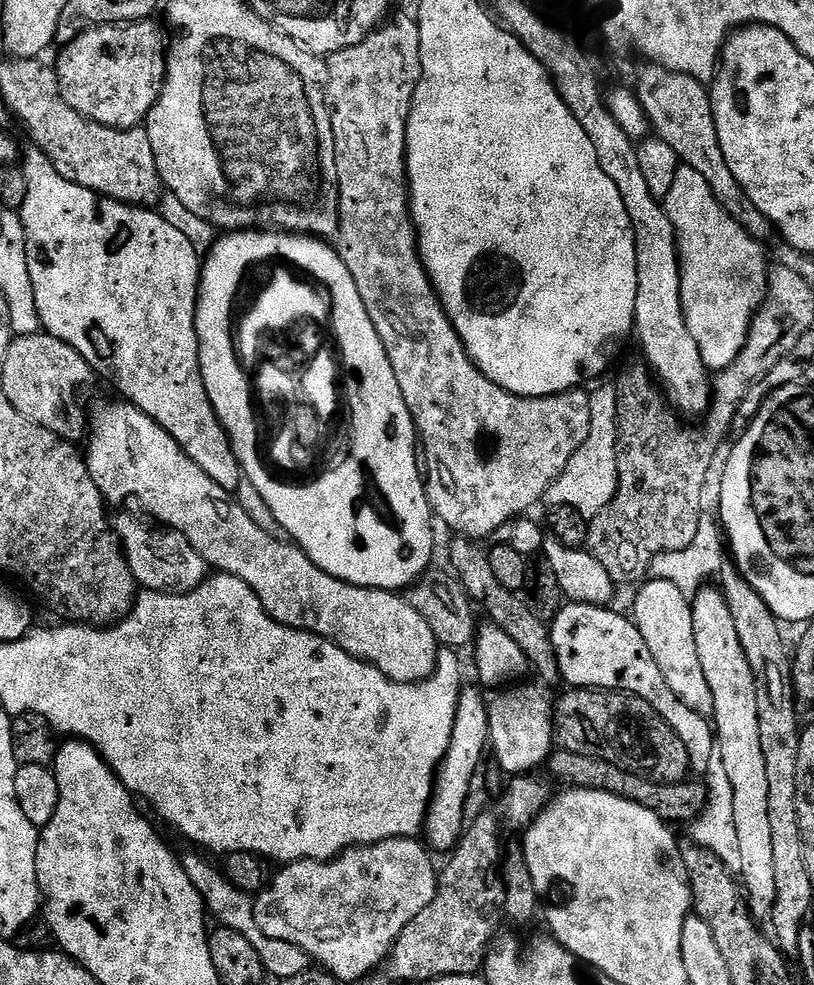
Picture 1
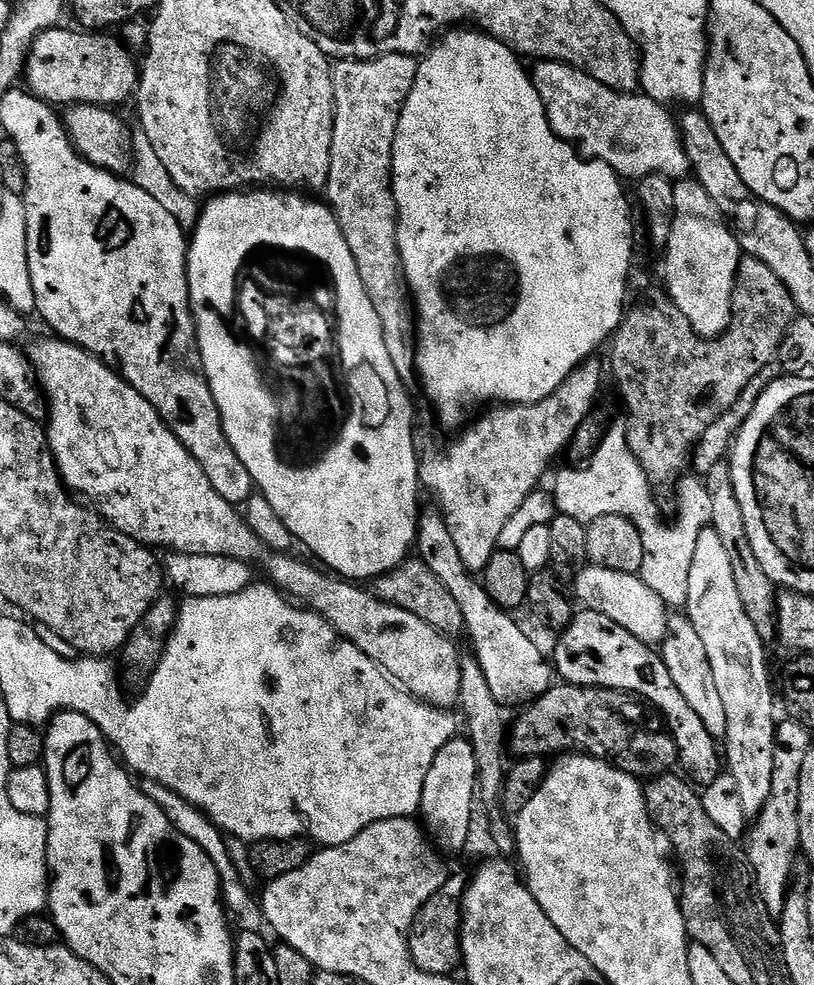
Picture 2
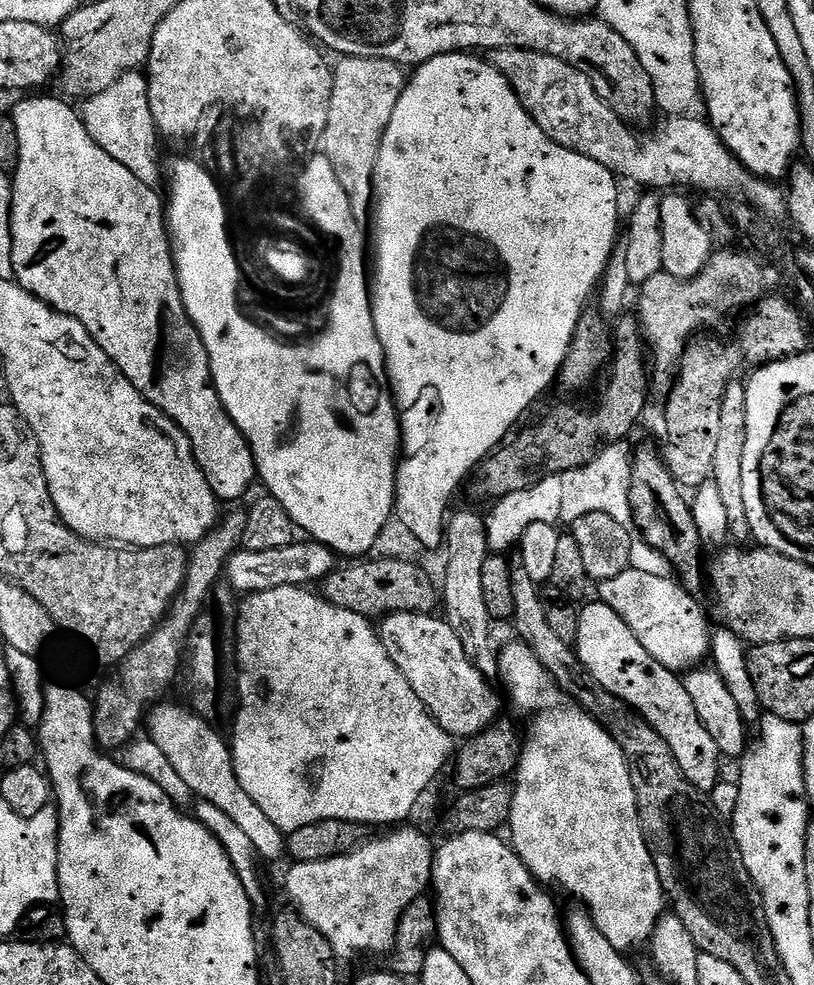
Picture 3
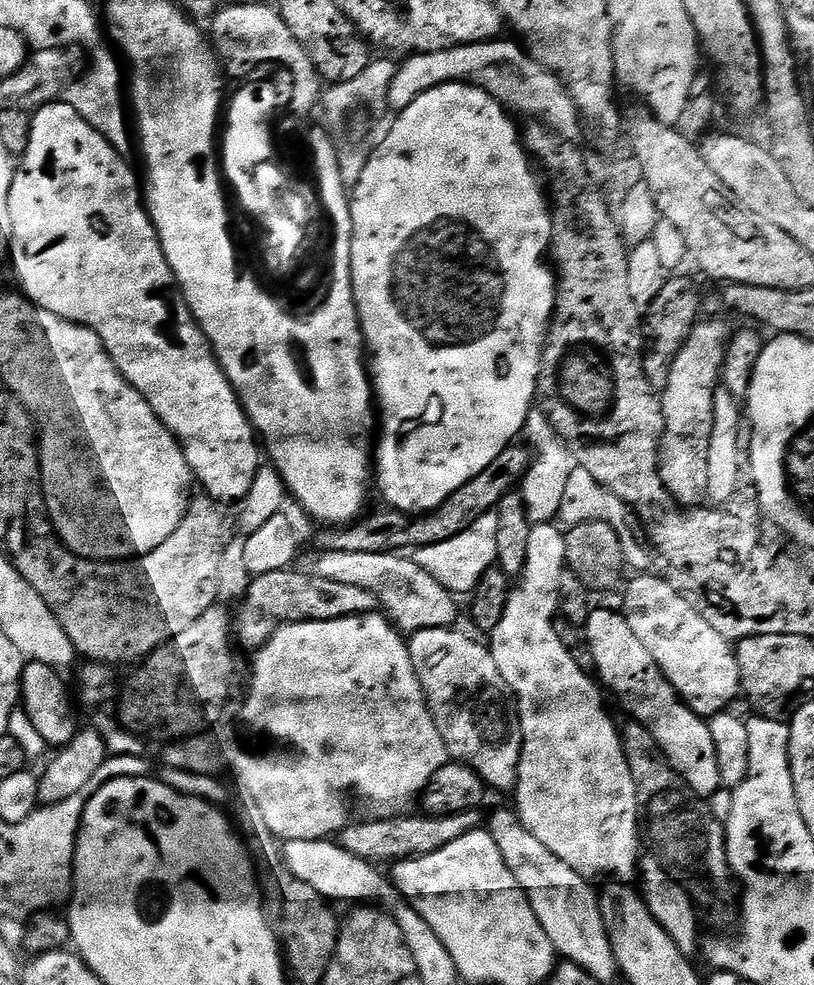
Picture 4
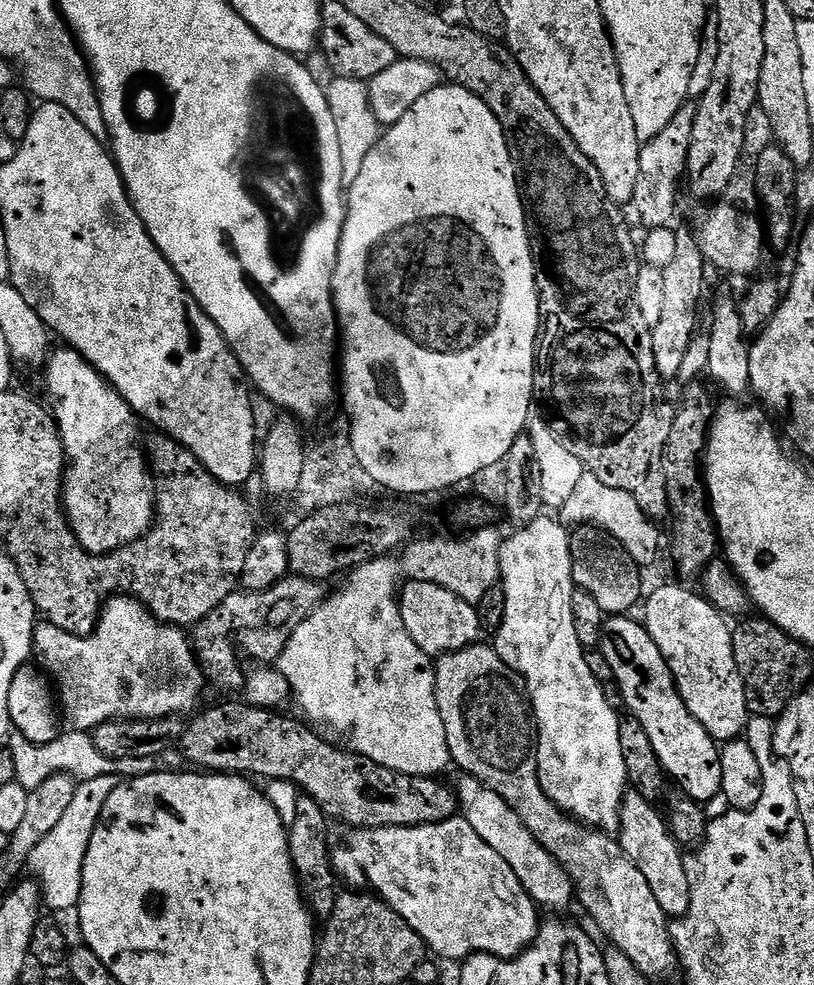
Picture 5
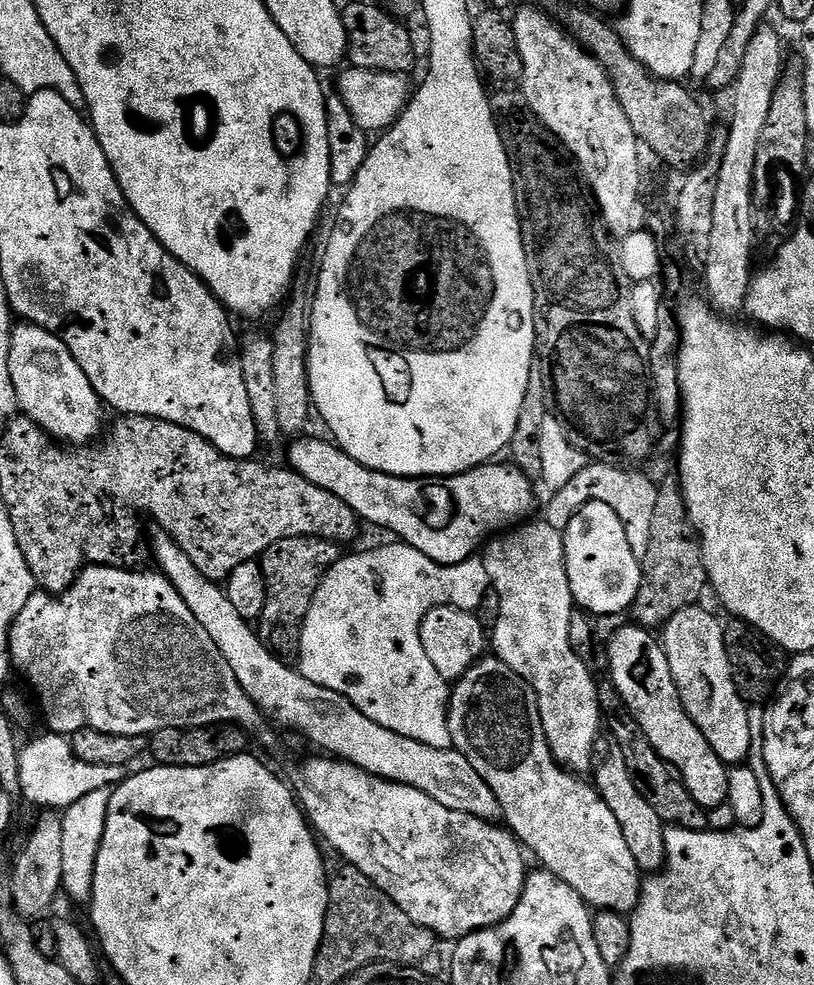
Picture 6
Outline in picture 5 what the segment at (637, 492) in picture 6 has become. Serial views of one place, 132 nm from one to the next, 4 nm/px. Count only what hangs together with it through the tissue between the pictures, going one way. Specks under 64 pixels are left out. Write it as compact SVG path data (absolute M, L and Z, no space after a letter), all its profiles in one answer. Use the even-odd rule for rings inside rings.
M591 474L584 475L578 481L578 487L570 494L570 499L558 509L558 519L565 526L595 526L608 533L641 569L648 570L660 556L657 521L648 517L642 506L638 506L638 502L626 494L626 490L606 486Z

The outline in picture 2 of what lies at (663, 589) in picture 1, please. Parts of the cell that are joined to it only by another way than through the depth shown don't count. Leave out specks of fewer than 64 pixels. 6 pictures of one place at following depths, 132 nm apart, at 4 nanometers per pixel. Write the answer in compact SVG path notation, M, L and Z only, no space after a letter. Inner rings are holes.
M669 615L664 638L658 645L658 651L666 662L666 670L670 670L670 678L674 678L674 686L682 690L682 698L686 698L686 702L690 702L690 706L694 709L694 714L702 718L702 726L706 726L706 730L710 730L712 736L724 737L726 709L721 695L718 694L718 685L714 682L714 674L710 670L710 658L706 658L702 638L698 638L698 630L694 630L687 615Z

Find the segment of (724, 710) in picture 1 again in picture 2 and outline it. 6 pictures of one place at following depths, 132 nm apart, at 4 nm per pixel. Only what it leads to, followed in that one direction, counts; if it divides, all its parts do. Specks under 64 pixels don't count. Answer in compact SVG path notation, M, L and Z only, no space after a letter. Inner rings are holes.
M710 526L702 529L694 545L686 615L694 630L698 630L698 638L702 638L718 694L726 709L722 756L726 761L727 775L738 782L738 802L742 802L745 817L755 818L772 794L778 696L772 693L772 676L768 673L768 656L764 653L766 642L761 639L758 630L754 630L754 622L750 622L750 616L738 598L730 558L718 534Z

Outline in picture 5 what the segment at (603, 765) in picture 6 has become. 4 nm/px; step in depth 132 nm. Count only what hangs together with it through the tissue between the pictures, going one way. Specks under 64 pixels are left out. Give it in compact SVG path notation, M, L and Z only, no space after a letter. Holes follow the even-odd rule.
M629 790L624 793L624 805L620 808L620 831L618 839L626 858L642 870L646 883L654 894L658 906L669 918L679 918L690 908L690 883L684 865L682 845L672 836L665 813L653 806L642 794Z

